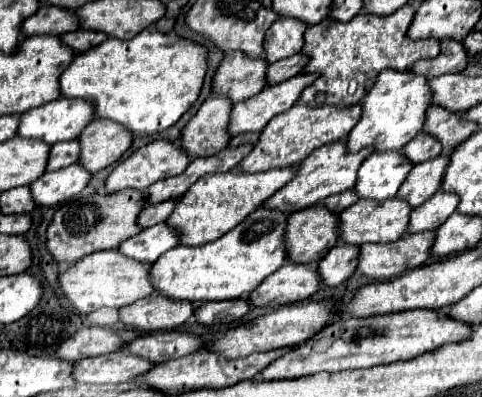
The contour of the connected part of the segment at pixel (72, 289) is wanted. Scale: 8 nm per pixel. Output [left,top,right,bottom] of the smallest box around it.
[58,251,152,315]

